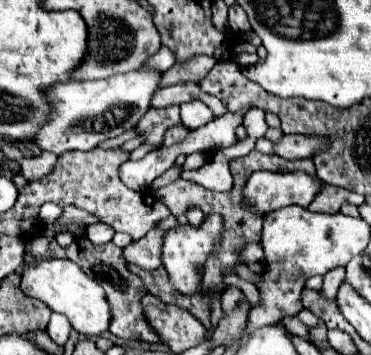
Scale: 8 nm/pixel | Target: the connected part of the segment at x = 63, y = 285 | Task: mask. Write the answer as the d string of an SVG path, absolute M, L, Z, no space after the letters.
M26 252L22 260L22 282L20 288L26 296L38 298L46 302L52 310L62 312L68 316L72 328L76 332L88 334L88 336L98 336L108 330L110 326L110 308L104 296L104 290L96 280L92 280L84 270L68 260L68 258L36 258L34 254Z

